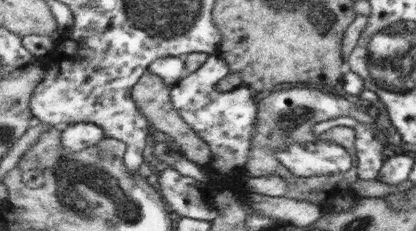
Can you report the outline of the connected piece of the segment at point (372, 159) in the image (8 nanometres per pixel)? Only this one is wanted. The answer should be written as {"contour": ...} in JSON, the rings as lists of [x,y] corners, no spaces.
{"contour":[[[337,119],[322,121],[314,124],[312,131],[315,135],[322,135],[330,128],[336,126],[349,127],[355,133],[355,145],[358,157],[358,177],[364,180],[376,180],[382,168],[382,151],[384,143],[378,139],[378,128],[370,124],[363,124],[353,119]]]}

